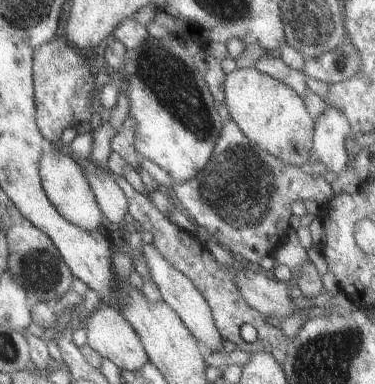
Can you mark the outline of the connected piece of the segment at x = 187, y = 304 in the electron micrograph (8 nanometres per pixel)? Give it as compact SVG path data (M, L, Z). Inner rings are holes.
M146 241L141 244L141 255L145 259L145 265L150 273L150 280L158 287L161 301L165 302L170 310L173 310L181 320L181 323L189 330L193 339L203 343L209 351L223 351L223 338L220 331L217 331L208 303L200 296L199 291L193 287L193 284L182 273L173 269L162 257L158 251L151 245L146 245Z

